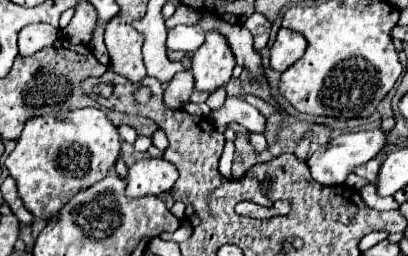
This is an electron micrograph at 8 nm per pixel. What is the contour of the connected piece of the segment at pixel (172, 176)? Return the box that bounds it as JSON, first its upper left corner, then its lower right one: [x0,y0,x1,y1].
[126,159,178,197]

